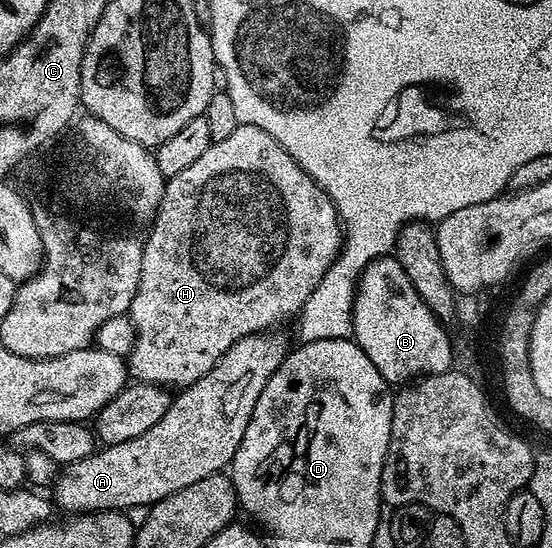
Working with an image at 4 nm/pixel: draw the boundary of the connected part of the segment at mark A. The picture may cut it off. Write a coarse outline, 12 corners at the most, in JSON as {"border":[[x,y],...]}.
{"border":[[280,332],[239,338],[142,436],[67,463],[54,502],[128,512],[231,463]]}

